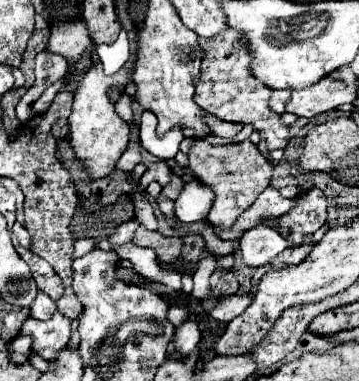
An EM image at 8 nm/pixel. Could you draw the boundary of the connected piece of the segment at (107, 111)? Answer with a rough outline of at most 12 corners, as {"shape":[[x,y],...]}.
{"shape":[[92,65],[74,93],[70,145],[90,179],[106,177],[130,127],[108,97],[132,67]]}

